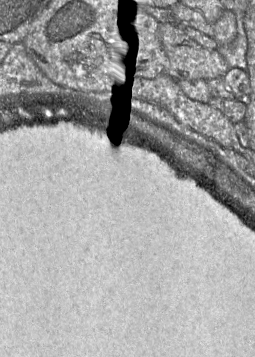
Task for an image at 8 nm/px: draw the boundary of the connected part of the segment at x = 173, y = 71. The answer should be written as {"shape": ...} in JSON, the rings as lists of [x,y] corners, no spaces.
{"shape":[[[174,21],[162,22],[159,34],[167,56],[167,73],[176,80],[224,78],[230,68],[218,49],[202,46]]]}

